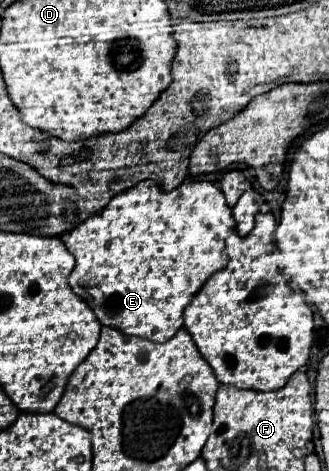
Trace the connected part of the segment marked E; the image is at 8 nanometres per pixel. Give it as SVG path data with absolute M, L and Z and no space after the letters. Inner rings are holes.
M142 181L138 183L136 187L116 195L108 207L98 213L98 215L92 215L90 219L86 219L82 225L78 225L70 237L68 237L68 251L76 257L76 267L74 271L70 273L68 277L68 283L72 289L80 287L80 281L84 287L98 287L102 289L104 293L104 305L102 307L94 307L94 315L98 317L98 321L106 327L114 327L118 331L122 331L124 335L136 335L136 337L146 337L154 343L164 343L166 339L172 339L172 335L176 335L176 331L182 327L182 313L184 313L184 307L190 305L192 297L202 289L202 285L206 283L206 279L210 279L210 275L214 275L214 271L220 271L222 267L226 267L226 253L224 253L224 241L226 241L226 235L236 227L234 223L234 217L232 217L232 209L226 205L226 199L220 191L218 185L210 183L210 181L186 181L182 183L178 189L166 193L162 191L158 185L152 185L148 181Z

